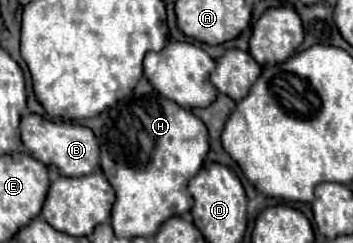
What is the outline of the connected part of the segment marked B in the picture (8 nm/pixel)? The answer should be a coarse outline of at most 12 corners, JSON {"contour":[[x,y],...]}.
{"contour":[[21,118],[29,154],[61,176],[99,168],[95,134],[79,124]]}

